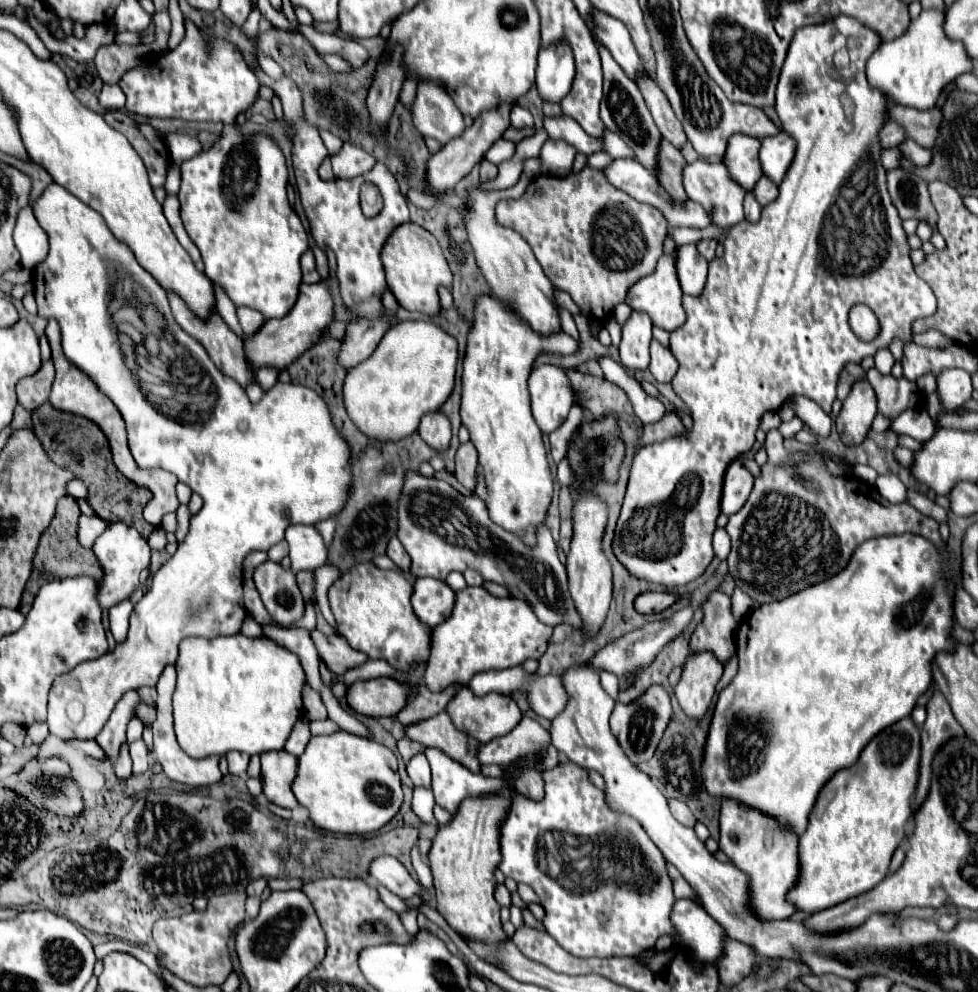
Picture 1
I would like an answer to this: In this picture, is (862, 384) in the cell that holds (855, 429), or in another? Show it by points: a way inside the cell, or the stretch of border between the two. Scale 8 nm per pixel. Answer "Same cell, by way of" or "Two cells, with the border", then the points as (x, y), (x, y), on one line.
Same cell, by way of (857, 395)

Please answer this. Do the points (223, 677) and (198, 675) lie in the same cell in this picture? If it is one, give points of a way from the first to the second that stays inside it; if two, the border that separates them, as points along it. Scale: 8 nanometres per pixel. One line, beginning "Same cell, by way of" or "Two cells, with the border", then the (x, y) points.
Same cell, by way of (210, 677)

